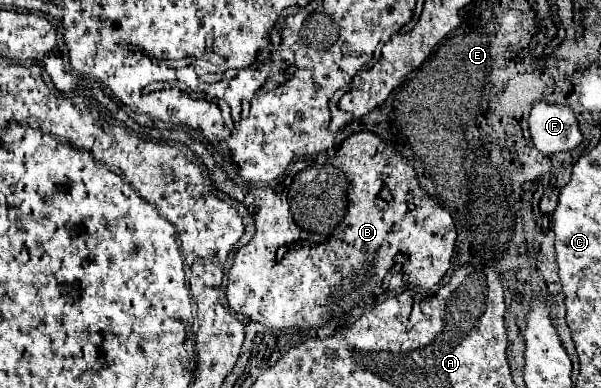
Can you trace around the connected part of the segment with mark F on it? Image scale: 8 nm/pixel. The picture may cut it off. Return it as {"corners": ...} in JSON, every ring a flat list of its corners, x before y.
{"corners":[[536,103,528,119,528,129,534,147,544,155,570,151,582,143,576,115,566,105]]}

